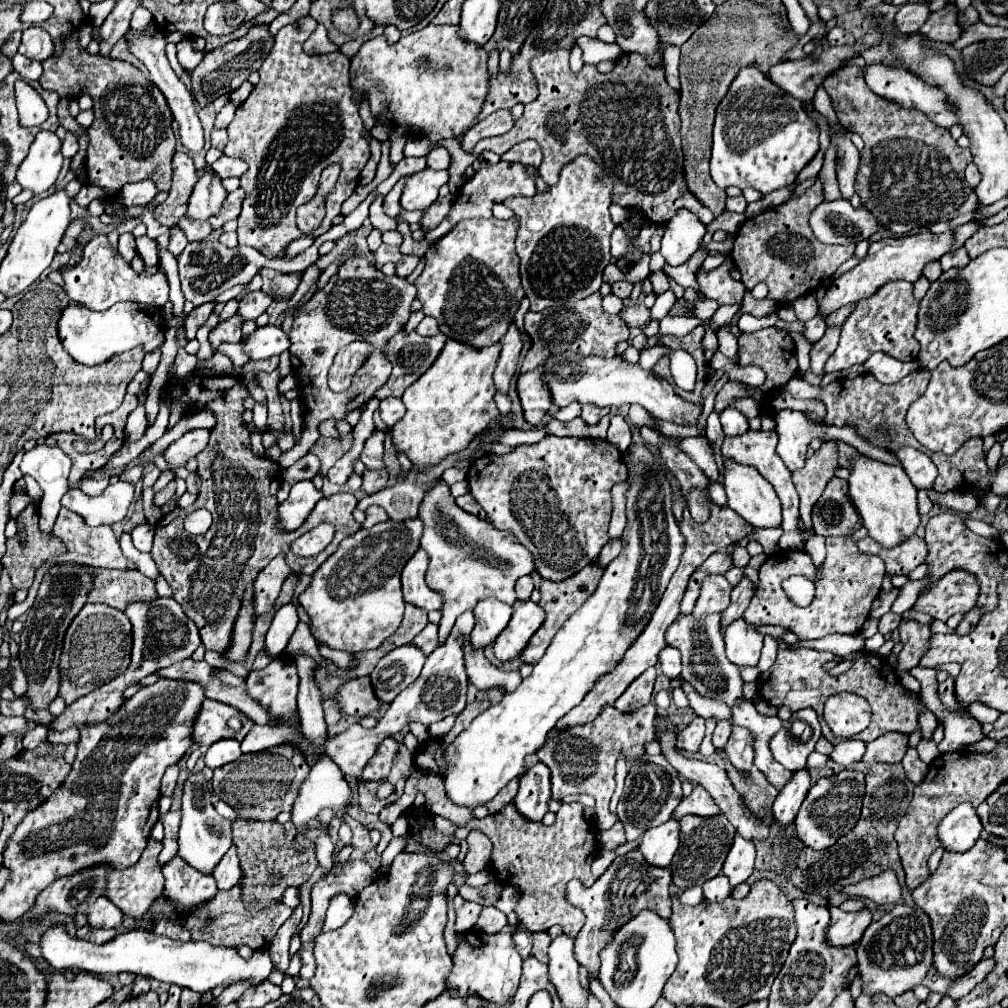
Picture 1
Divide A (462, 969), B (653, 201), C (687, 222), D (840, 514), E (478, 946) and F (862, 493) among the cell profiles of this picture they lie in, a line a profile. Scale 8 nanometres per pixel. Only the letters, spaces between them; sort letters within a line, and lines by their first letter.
A E
B
C
D
F

